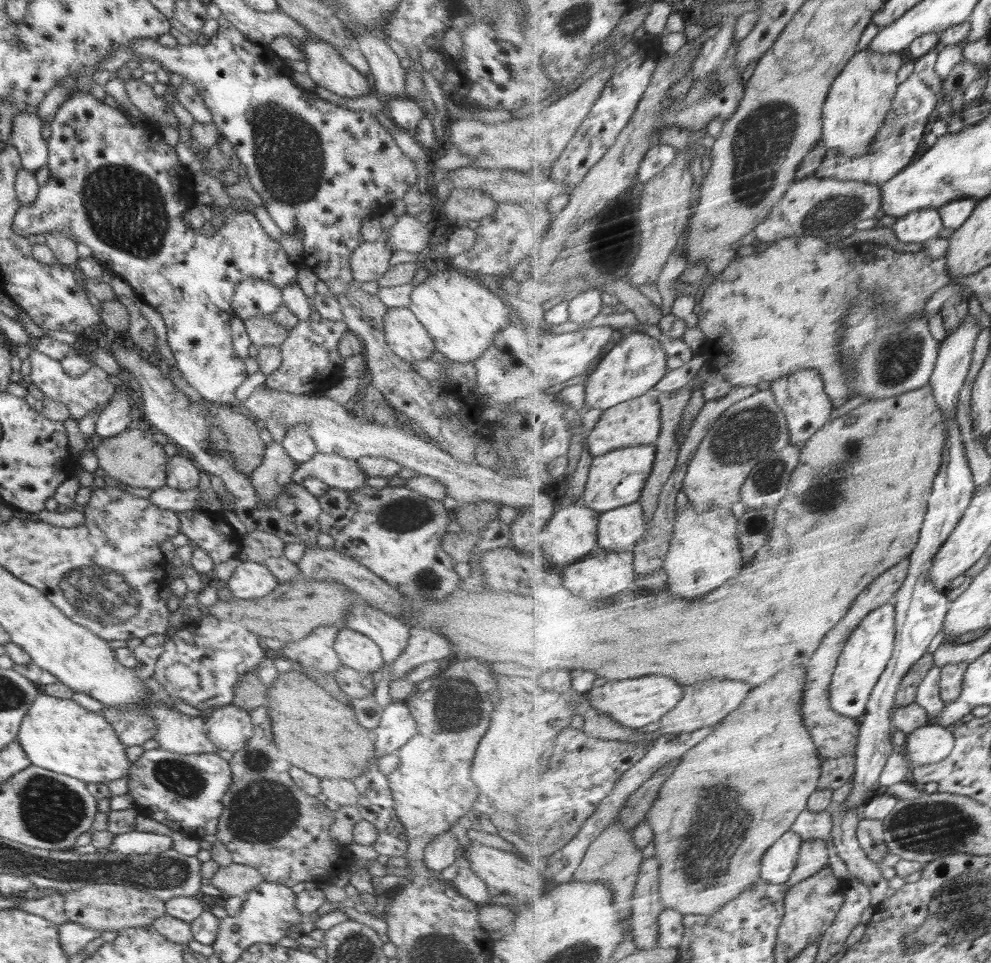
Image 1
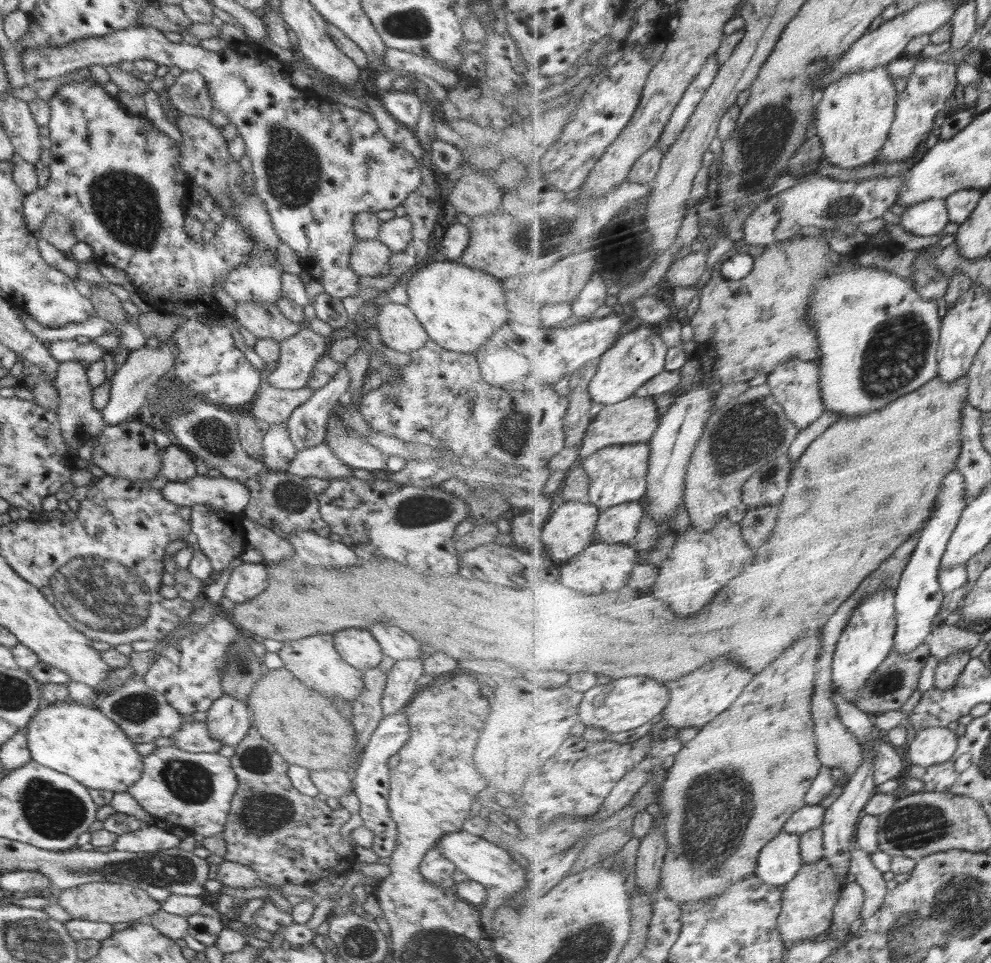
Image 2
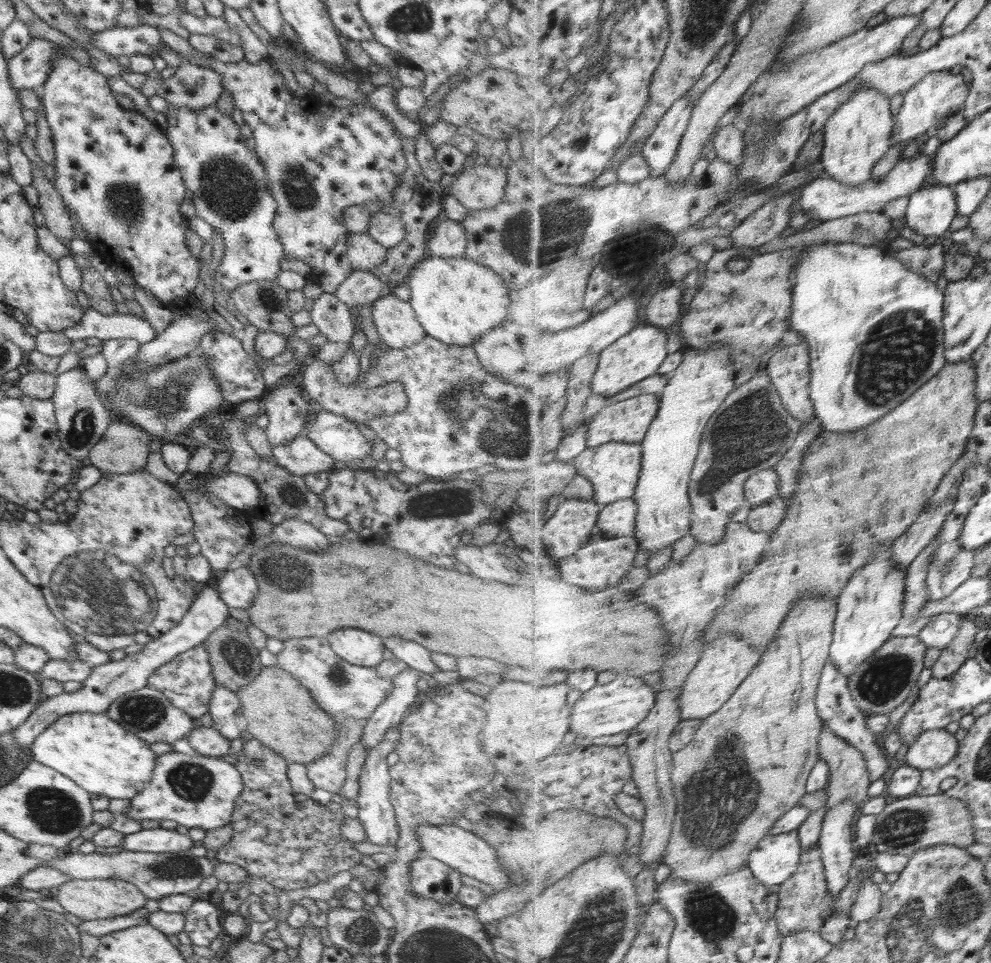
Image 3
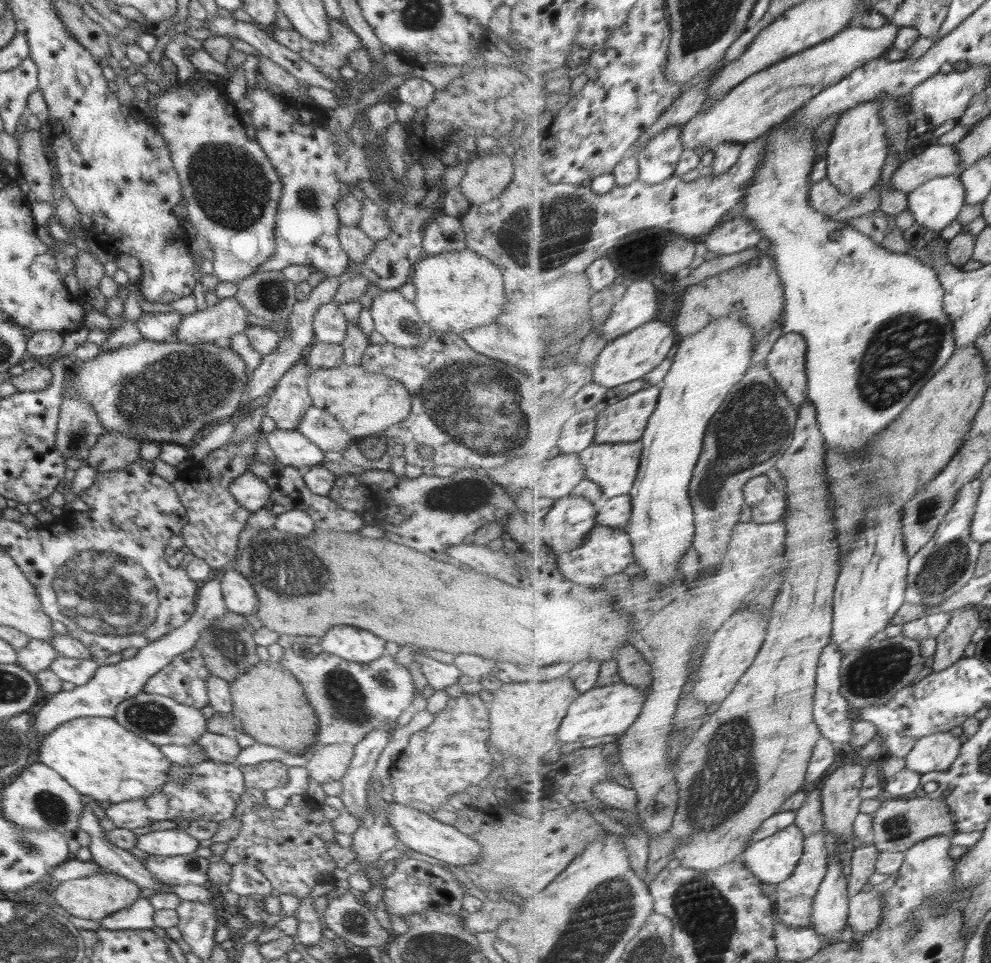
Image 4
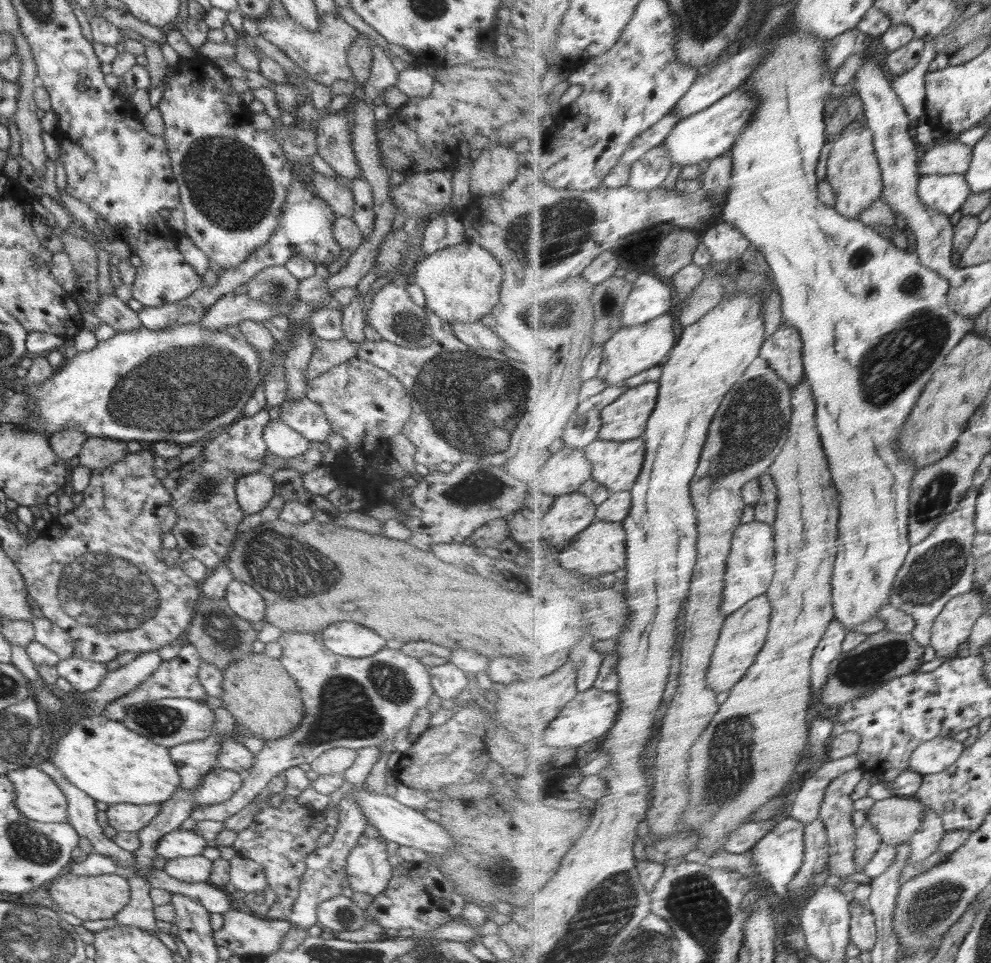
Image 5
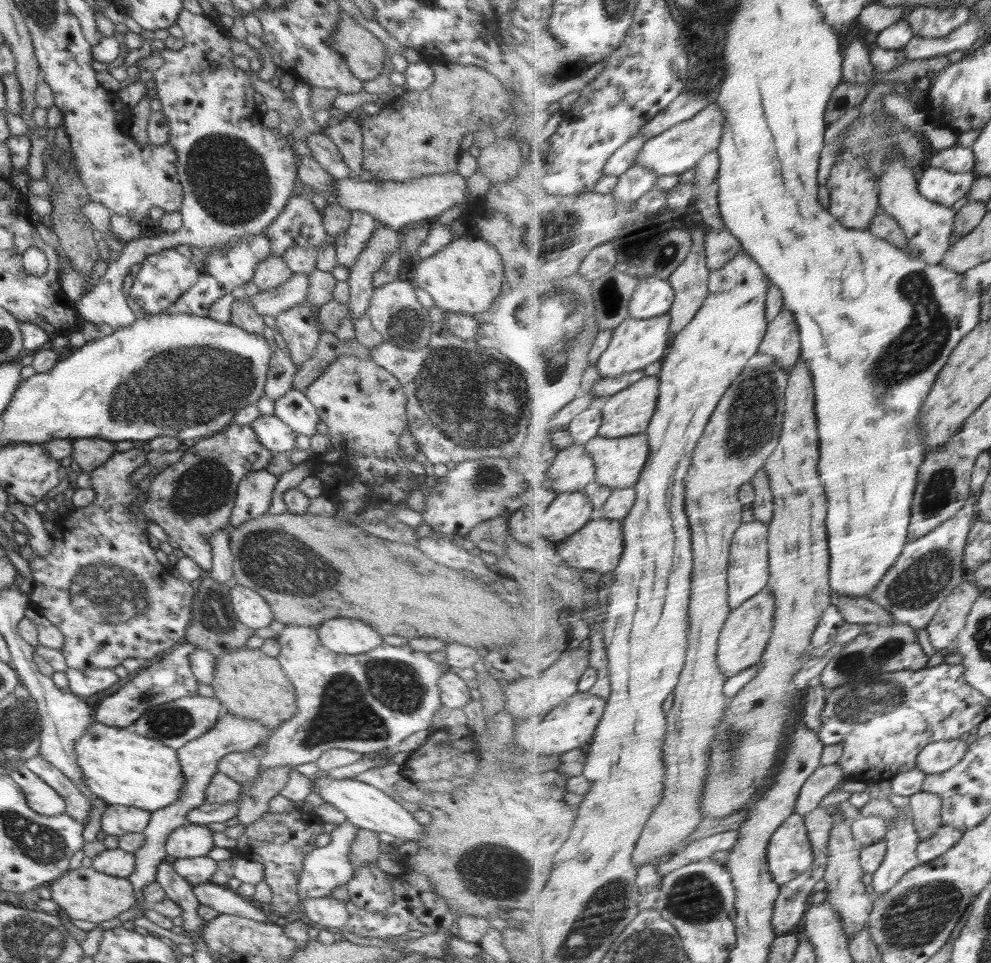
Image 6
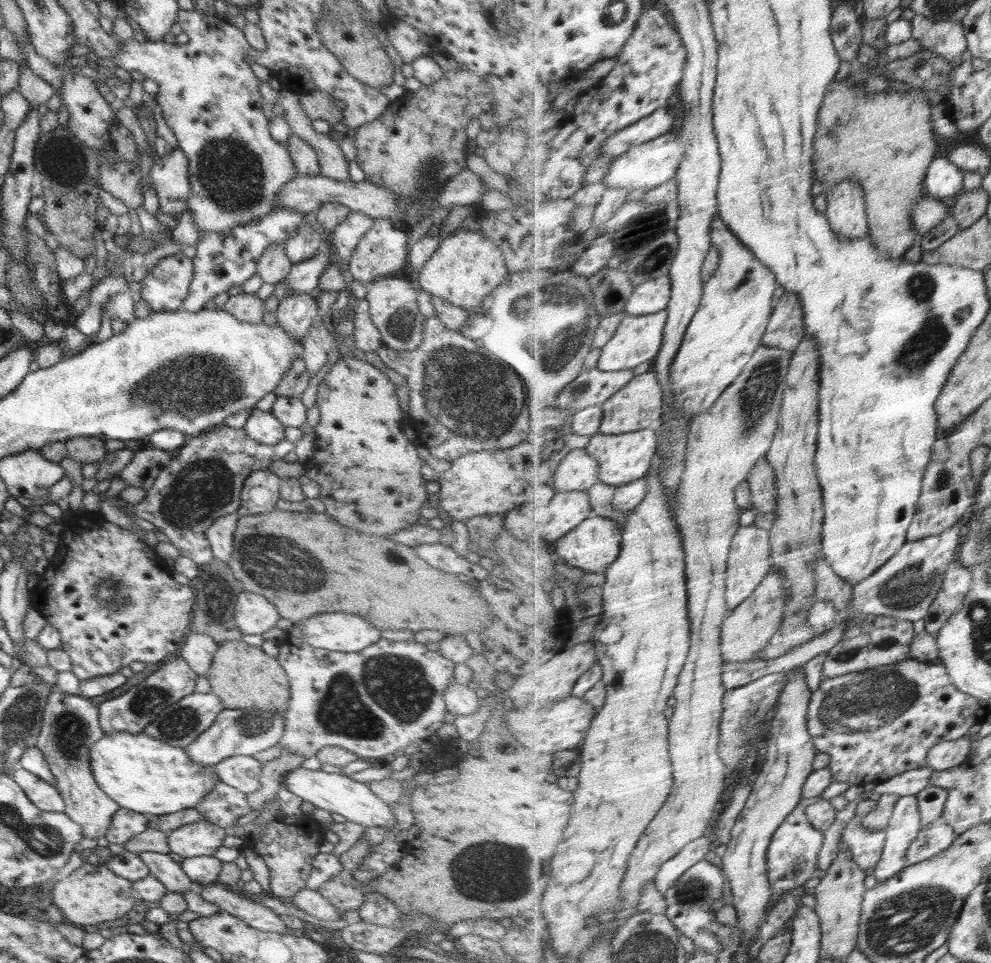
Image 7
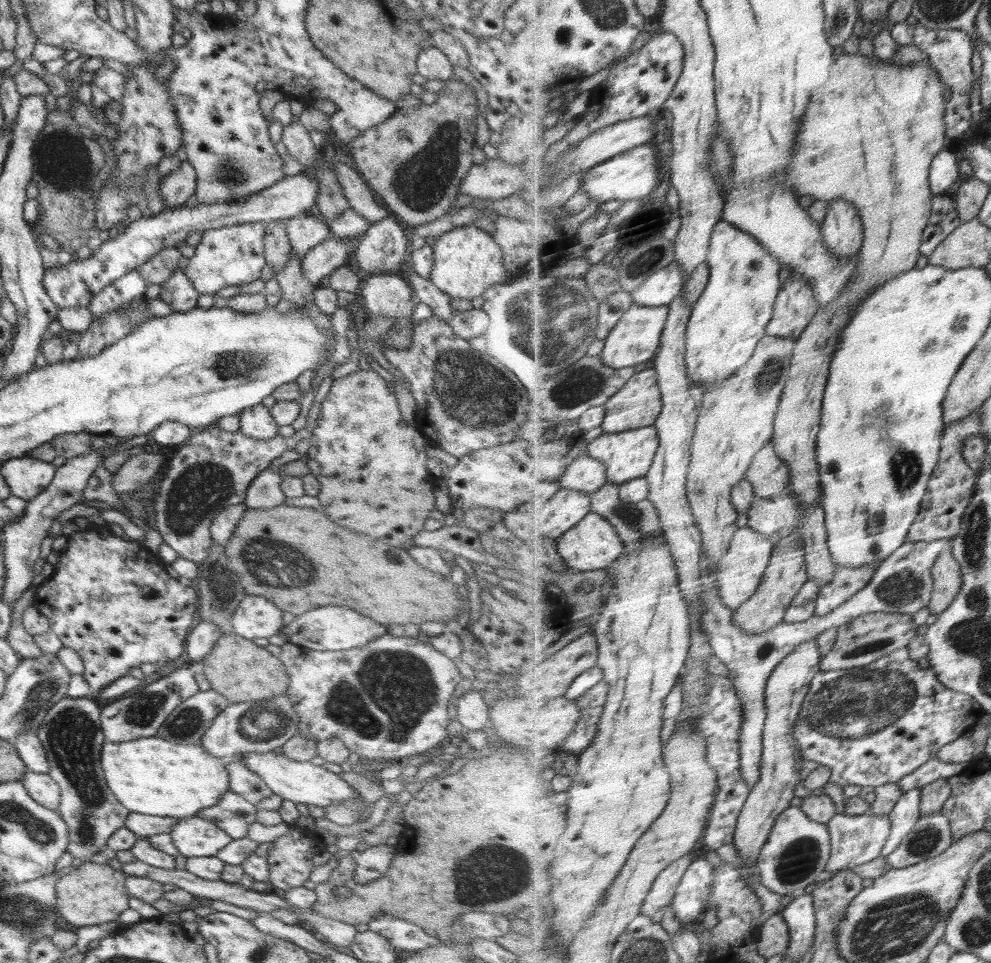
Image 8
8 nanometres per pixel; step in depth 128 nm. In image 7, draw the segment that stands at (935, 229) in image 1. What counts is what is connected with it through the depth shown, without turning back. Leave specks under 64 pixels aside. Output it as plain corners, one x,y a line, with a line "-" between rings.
948,156
936,158
925,182
927,196
953,203
964,192
964,172

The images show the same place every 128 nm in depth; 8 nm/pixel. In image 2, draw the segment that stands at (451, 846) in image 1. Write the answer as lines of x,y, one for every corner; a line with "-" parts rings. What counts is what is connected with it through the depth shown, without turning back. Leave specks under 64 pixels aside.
432,847
420,862
420,873
428,881
442,889
453,889
456,882
452,879
455,866
452,861
442,855
440,847

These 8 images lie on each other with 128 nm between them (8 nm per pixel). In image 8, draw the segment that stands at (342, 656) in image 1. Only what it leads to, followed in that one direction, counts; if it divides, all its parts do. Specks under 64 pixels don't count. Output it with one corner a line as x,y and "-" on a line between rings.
324,606
324,608
308,610
306,614
296,616
292,622
280,629
279,634
288,644
296,645
298,649
304,647
317,651
339,651
360,648
386,634
386,629
387,627
384,628
379,622
374,622
350,608

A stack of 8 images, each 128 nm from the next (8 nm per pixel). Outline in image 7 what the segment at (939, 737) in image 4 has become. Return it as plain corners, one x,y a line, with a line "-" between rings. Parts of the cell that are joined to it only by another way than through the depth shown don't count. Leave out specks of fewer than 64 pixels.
970,735
960,740
940,743
928,755
930,768
936,771
950,770
964,764
973,751
973,742

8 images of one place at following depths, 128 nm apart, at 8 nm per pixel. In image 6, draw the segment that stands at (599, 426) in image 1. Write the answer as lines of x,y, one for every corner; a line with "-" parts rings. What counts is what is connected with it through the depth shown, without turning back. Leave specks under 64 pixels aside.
652,375
635,382
603,402
603,427
600,430
602,437
624,438
646,433
652,424
661,398
661,378

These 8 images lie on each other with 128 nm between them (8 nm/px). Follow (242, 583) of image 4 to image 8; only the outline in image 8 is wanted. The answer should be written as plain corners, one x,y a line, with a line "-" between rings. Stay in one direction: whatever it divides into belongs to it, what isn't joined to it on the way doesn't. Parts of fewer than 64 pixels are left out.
246,594
231,617
234,633
252,640
279,634
283,612
262,596

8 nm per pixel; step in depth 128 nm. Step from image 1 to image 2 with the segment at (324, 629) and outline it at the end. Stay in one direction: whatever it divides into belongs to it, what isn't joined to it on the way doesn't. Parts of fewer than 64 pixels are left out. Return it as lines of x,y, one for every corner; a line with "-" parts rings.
333,633
315,634
311,637
284,641
277,654
284,662
285,670
288,670
308,688
320,692
332,702
342,698
354,704
354,701
364,689
364,682
361,680
362,672
354,670
338,654
338,651
334,648

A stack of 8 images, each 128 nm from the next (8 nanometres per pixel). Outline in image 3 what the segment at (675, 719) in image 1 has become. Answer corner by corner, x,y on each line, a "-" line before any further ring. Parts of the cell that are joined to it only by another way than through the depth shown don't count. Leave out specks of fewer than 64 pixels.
734,634
720,638
712,648
706,650
700,666
692,672
692,678
684,685
684,692
680,695
680,710
683,720
692,718
707,719
719,712
722,706
736,694
742,682
756,670
762,656
756,648
752,648
746,640
738,640

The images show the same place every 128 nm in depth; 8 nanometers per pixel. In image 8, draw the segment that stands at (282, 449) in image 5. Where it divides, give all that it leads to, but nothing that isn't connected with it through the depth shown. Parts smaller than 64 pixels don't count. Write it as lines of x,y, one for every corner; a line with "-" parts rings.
263,405
251,406
250,409
239,412
240,431
256,440
270,440
278,436
278,423
272,417
269,409

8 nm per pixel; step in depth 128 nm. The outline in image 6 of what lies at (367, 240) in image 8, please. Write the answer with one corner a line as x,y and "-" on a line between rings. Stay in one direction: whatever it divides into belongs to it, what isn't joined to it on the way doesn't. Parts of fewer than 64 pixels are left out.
383,223
378,225
366,242
364,250
358,254
358,258
350,266
347,280
350,298
347,308
352,322
356,322
358,318
362,318
362,314
366,313
373,294
373,274
383,268
386,260
400,248
398,235
398,231
392,230

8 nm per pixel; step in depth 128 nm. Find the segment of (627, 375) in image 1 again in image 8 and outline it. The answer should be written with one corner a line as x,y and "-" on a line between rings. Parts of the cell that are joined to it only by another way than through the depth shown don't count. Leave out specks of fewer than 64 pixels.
633,304
624,314
614,331
605,340
605,347
601,353
606,366
617,369
638,366
657,356
663,345
663,337
671,316
671,305
668,306
640,306

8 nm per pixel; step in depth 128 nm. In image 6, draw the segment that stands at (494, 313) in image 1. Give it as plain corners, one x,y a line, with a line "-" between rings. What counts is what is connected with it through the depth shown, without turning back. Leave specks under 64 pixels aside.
462,231
456,240
448,243
440,252
422,259
413,268
416,286
424,289
434,299
434,304
446,312
458,312
477,316
490,306
498,296
509,274
494,246

